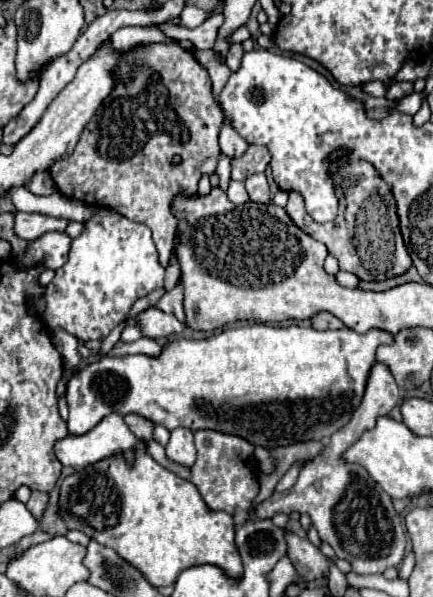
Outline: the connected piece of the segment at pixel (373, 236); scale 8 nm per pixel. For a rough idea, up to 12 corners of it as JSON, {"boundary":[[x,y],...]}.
{"boundary":[[341,163],[345,219],[315,223],[299,193],[287,215],[361,281],[403,275],[389,185]]}

